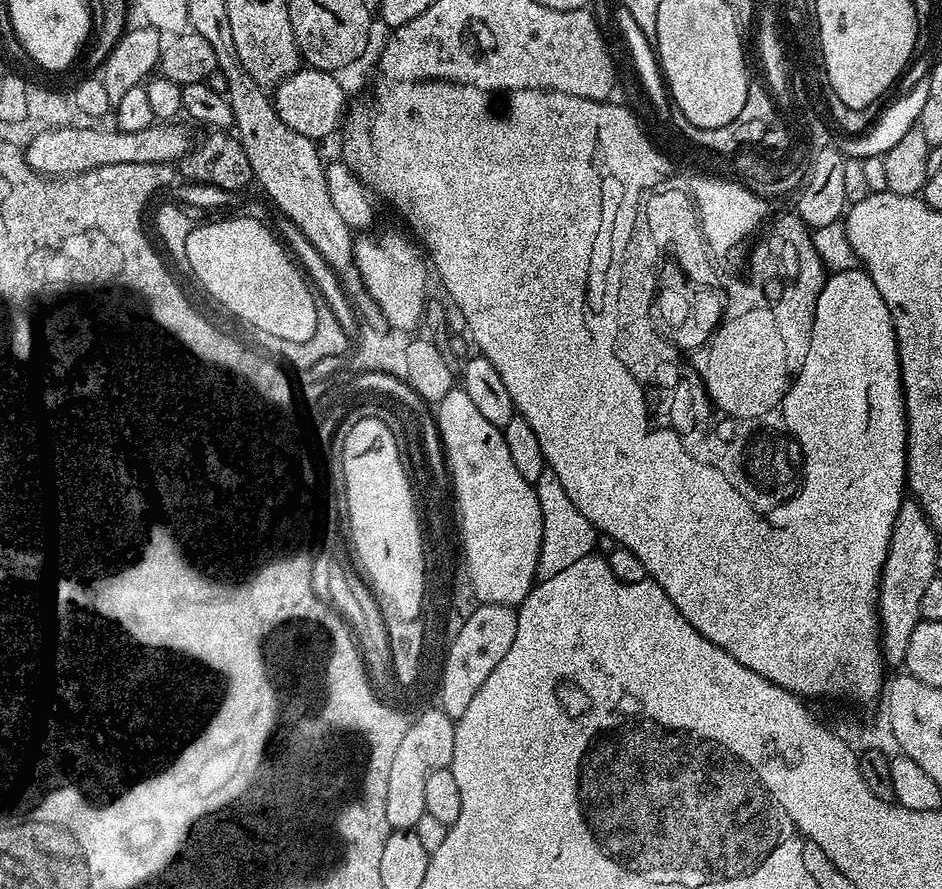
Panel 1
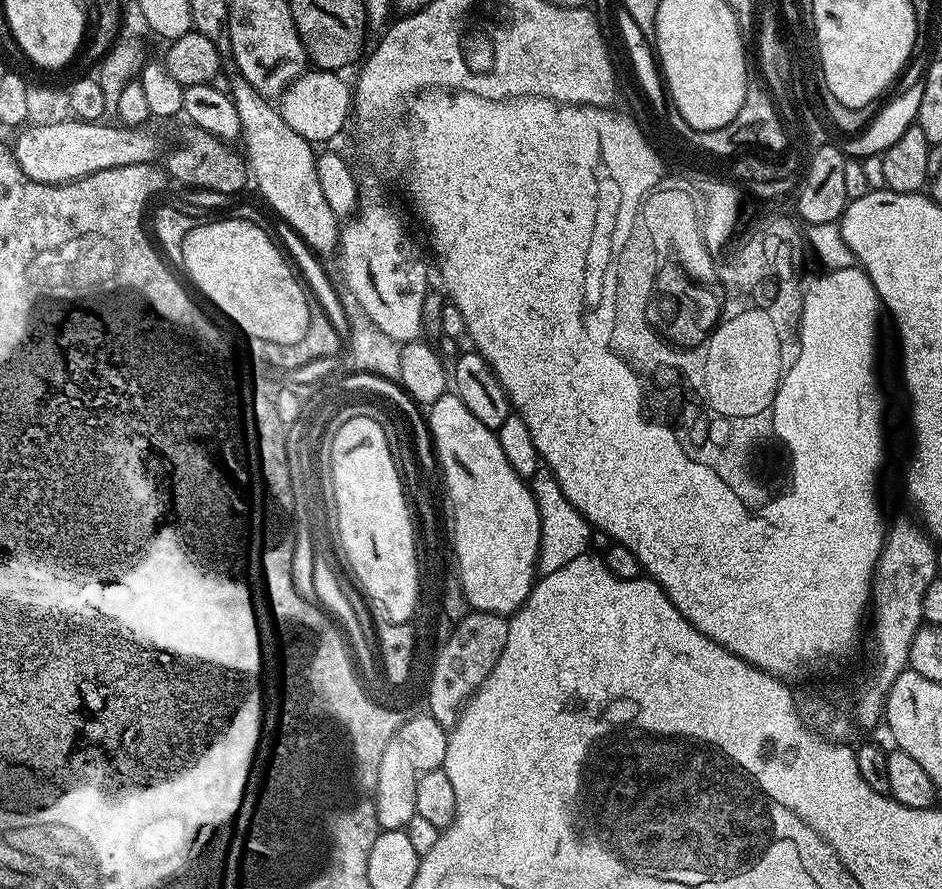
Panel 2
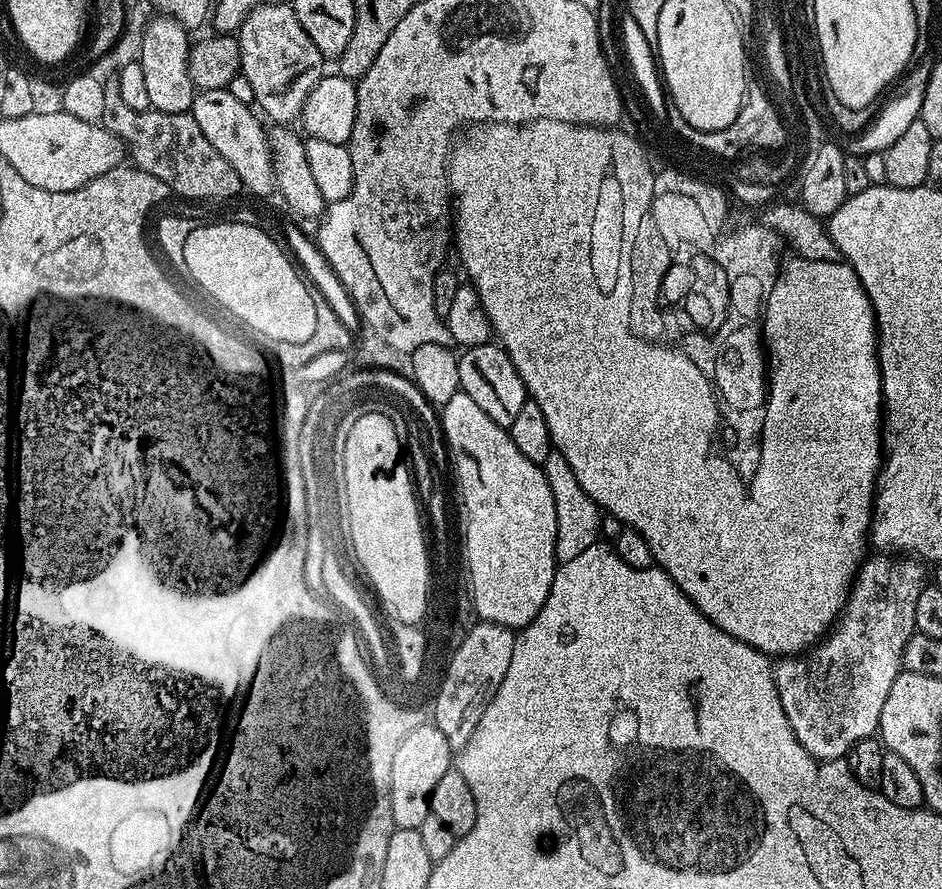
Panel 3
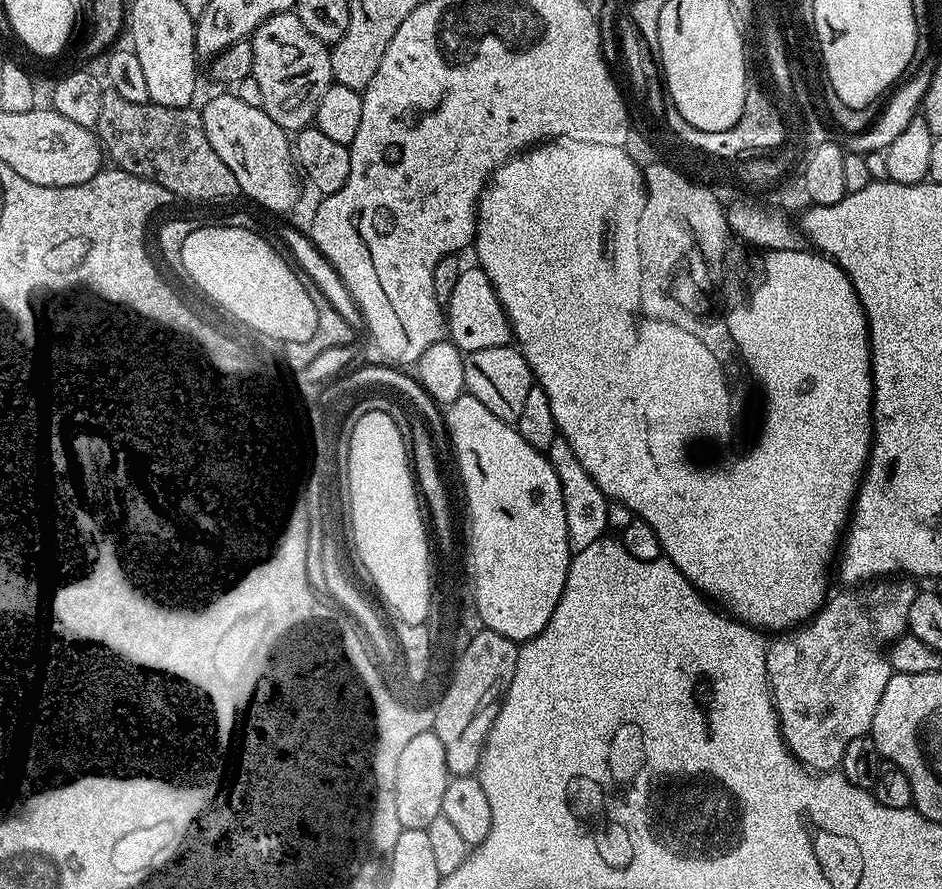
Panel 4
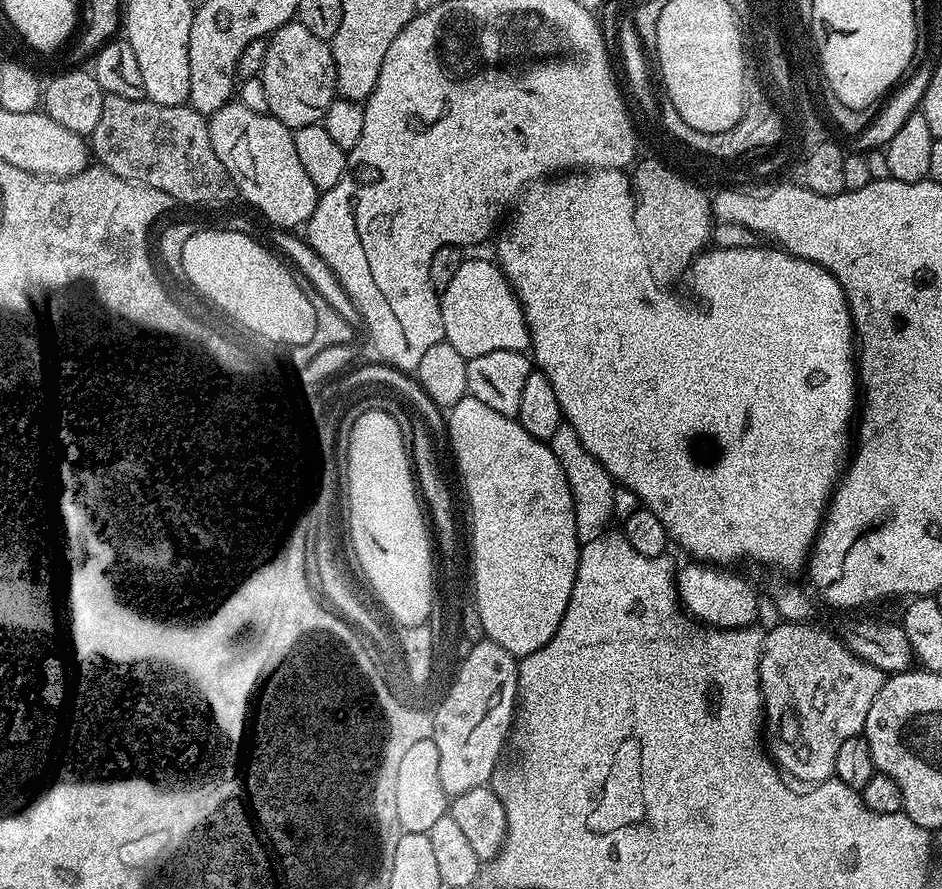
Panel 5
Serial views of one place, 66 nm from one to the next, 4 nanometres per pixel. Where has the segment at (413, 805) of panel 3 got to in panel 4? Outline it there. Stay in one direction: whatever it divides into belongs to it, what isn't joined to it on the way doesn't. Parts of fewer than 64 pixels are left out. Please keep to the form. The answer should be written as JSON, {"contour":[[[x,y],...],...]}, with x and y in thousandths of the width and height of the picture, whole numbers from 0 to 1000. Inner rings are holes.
{"contour":[[[462,822],[439,826],[435,836],[427,843],[423,853],[423,871],[418,875],[418,907],[420,908],[420,926],[426,933],[449,931],[453,934],[461,920],[468,918],[469,893],[473,893],[473,884],[478,870],[473,862],[473,844],[469,844],[469,835],[465,835]]]}

